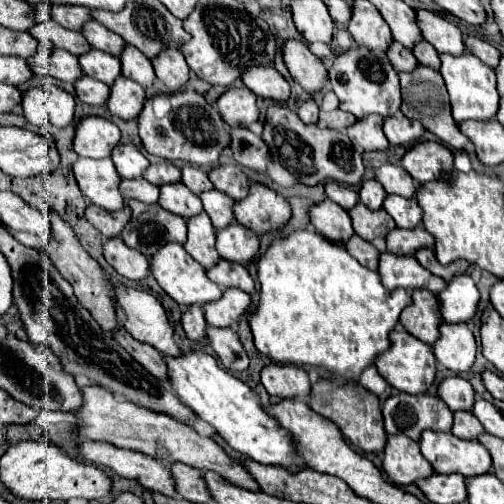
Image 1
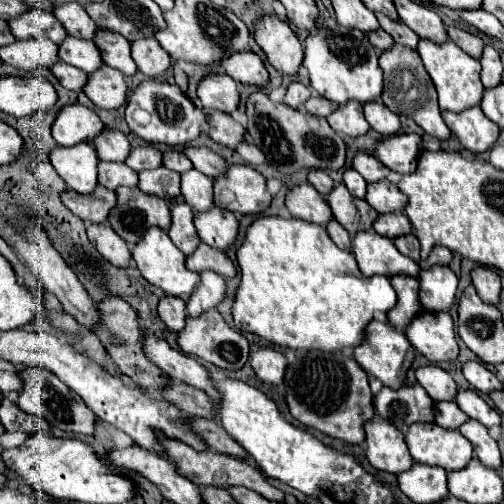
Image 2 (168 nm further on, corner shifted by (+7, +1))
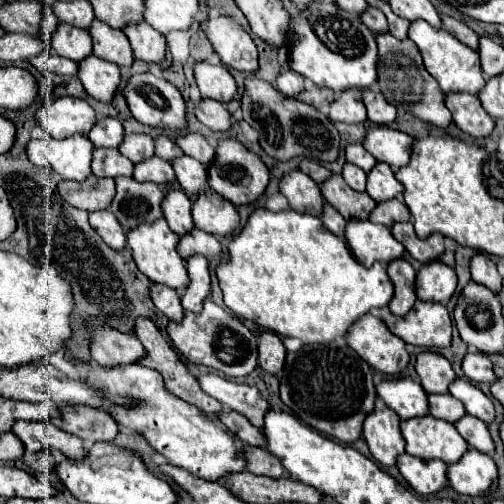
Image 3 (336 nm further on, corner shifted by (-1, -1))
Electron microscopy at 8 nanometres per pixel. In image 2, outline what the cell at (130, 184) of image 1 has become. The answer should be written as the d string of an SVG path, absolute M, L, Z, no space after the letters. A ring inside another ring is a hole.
M100 162L98 182L108 190L116 190L120 186L136 188L138 186L138 174L120 162Z

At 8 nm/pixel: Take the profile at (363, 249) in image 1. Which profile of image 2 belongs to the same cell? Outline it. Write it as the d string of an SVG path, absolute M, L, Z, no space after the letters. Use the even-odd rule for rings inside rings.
M332 220L332 222L326 226L326 230L328 230L330 238L334 240L334 244L336 244L338 248L352 252L352 238L350 238L350 234L348 234L336 220Z

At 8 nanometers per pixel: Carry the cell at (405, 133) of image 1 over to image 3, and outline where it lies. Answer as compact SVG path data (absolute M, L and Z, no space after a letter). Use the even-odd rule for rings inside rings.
M374 86L374 88L366 88L366 90L362 92L362 98L364 98L366 110L368 110L370 122L380 124L380 126L386 126L386 124L394 122L394 118L396 118L396 108L384 100L382 92L380 92L376 86Z

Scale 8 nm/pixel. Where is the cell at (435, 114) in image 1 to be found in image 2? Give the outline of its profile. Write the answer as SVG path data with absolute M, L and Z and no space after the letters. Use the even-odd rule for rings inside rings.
M394 44L390 50L382 52L380 68L384 70L384 92L382 92L384 106L398 116L404 114L412 118L420 128L424 128L434 138L448 140L450 130L440 116L440 108L436 106L436 88L432 86L432 78L428 78L428 72L424 70L424 64L420 62L420 56L416 54L416 50Z

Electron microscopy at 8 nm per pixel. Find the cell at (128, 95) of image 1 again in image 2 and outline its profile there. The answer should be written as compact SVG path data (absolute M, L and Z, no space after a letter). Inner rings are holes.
M102 66L94 74L88 76L88 84L84 88L84 94L104 110L116 110L126 102L128 84L122 72Z

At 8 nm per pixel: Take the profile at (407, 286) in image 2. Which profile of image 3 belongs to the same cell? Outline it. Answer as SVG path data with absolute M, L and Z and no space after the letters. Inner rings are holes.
M400 258L388 264L388 278L394 284L394 298L390 300L388 308L392 314L404 316L416 302L416 294L414 294L416 272L404 258Z

